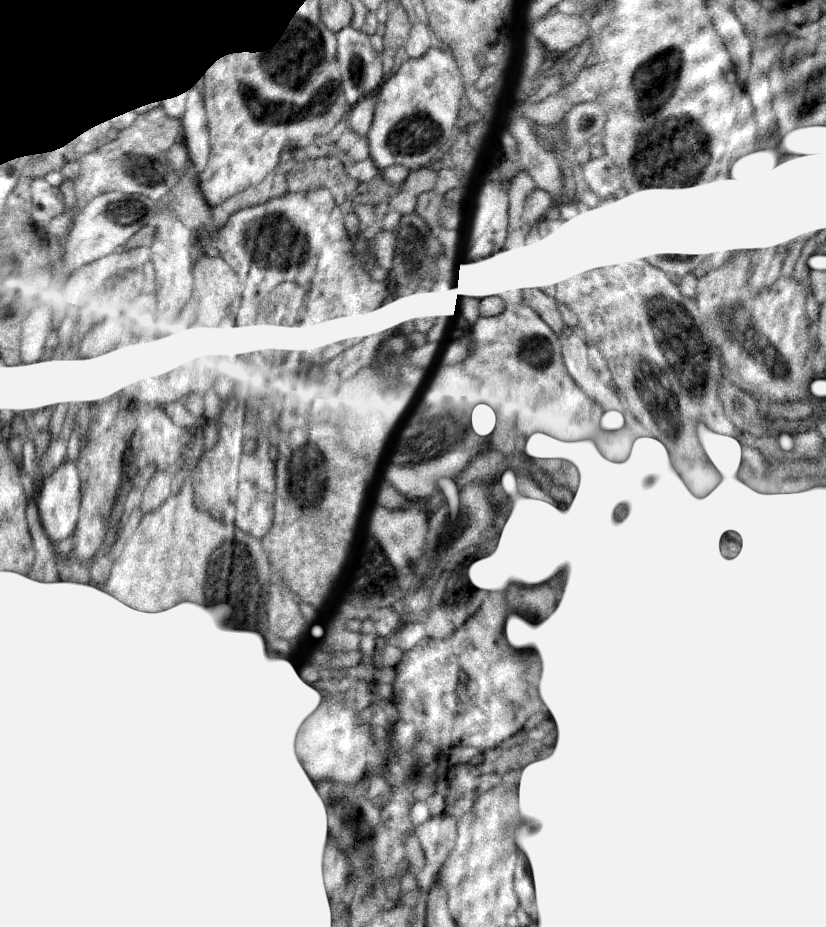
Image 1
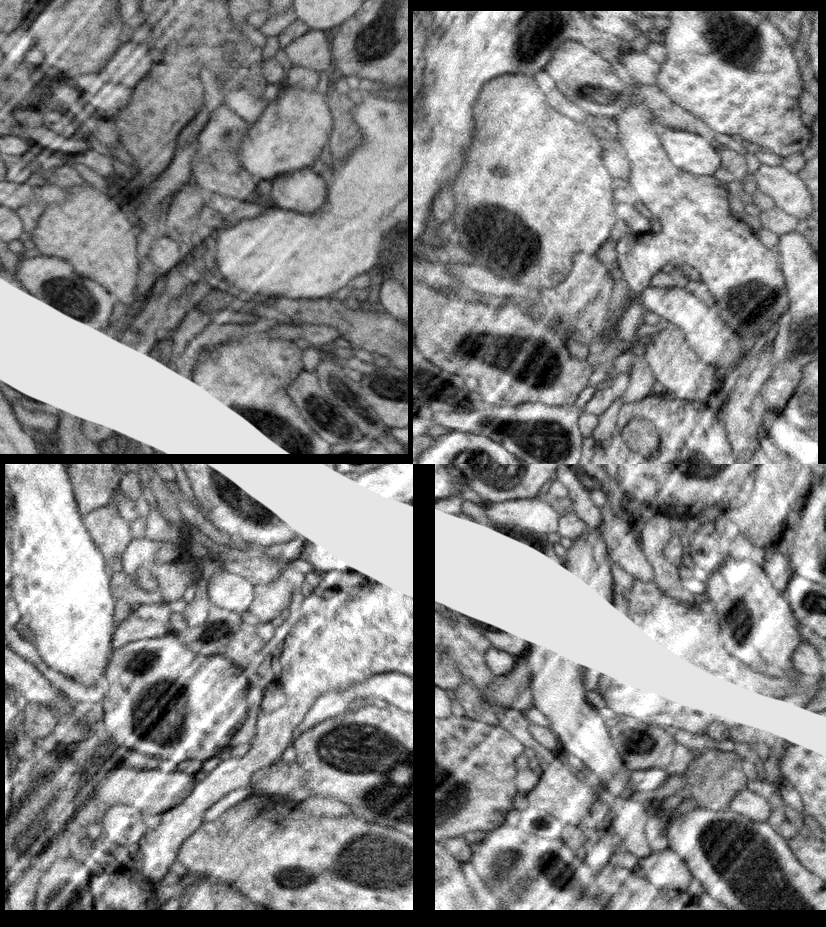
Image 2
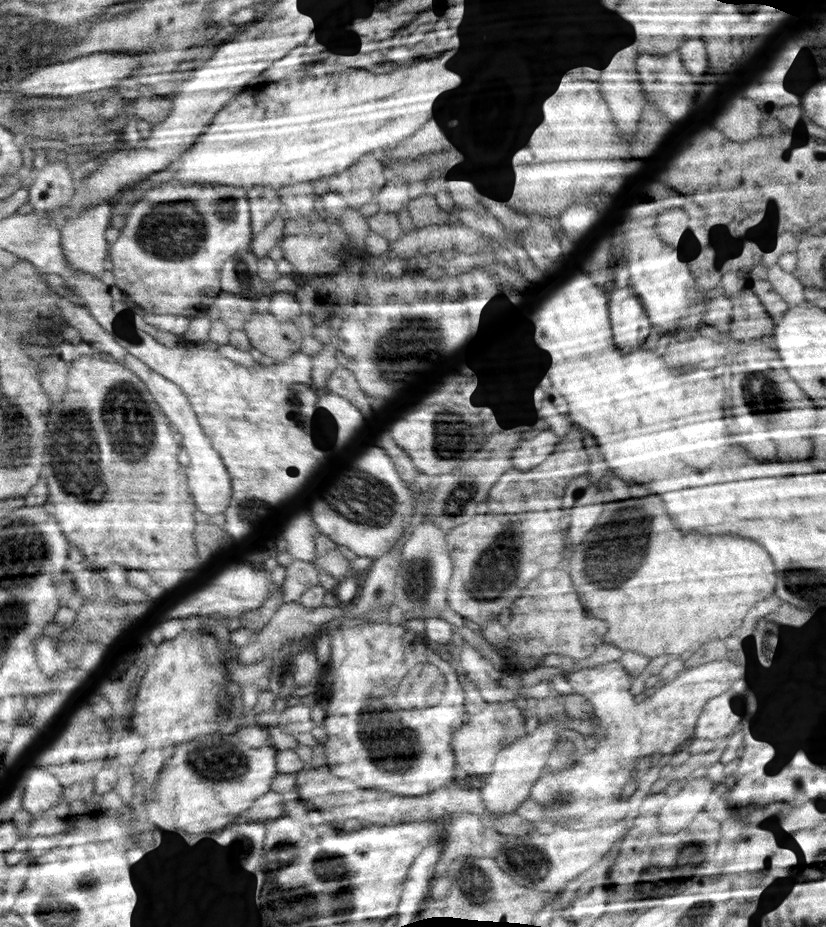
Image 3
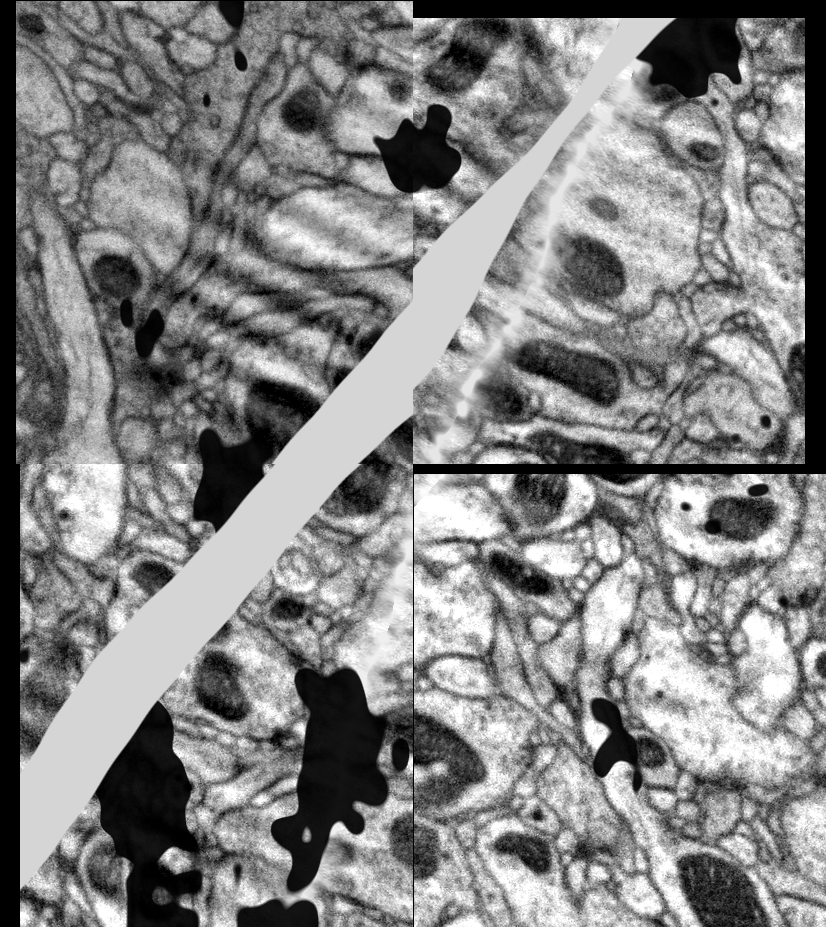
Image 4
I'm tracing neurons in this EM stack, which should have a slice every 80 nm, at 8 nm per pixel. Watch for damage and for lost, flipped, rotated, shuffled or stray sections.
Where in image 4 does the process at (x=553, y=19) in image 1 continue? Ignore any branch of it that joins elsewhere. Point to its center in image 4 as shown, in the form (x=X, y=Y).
(x=635, y=892)

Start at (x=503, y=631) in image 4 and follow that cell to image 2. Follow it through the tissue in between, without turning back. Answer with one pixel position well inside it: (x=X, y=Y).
(x=476, y=708)

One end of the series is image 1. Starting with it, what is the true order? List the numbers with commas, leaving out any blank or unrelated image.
1, 3, 2, 4

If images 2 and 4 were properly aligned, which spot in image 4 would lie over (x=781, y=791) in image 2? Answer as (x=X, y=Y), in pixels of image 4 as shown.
(x=772, y=841)

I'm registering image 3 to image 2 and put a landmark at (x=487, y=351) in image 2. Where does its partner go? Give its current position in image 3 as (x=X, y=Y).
(x=512, y=527)

